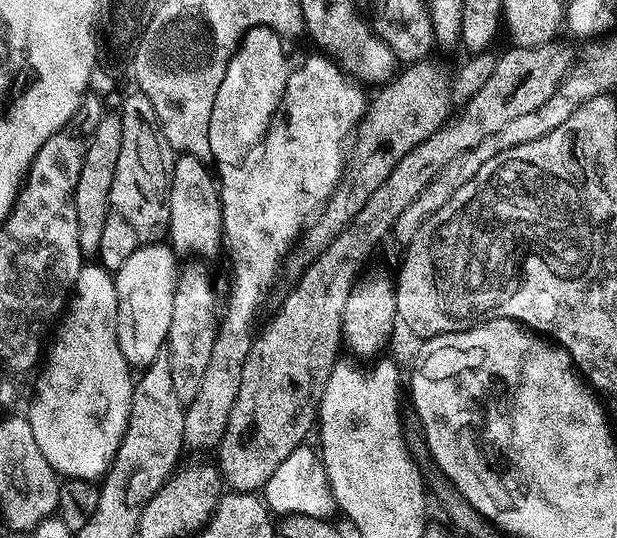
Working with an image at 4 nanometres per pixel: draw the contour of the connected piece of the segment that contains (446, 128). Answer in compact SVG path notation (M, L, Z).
M558 42L540 44L530 48L506 47L505 53L500 53L495 62L495 70L491 70L491 78L483 82L479 94L471 98L471 102L465 104L461 114L446 122L431 138L419 142L407 155L387 174L387 182L367 198L367 206L355 214L355 218L349 225L333 239L324 250L308 261L305 273L297 280L297 285L285 296L281 309L273 318L273 322L254 339L251 350L247 354L247 362L243 362L243 379L239 381L239 394L231 408L228 418L227 430L224 438L217 447L218 471L221 473L224 485L234 492L258 493L264 489L268 480L275 474L275 470L281 466L299 445L302 445L312 426L316 425L320 415L320 401L323 398L323 390L331 378L331 370L339 362L337 351L342 351L343 341L341 338L341 319L343 318L343 306L351 294L355 281L358 279L357 271L365 264L365 259L373 252L373 247L386 235L393 231L393 224L415 202L417 195L432 182L451 162L451 158L459 158L467 150L479 146L483 138L491 138L502 126L508 126L515 118L522 114L531 114L531 110L539 110L551 94L563 82L565 75L575 63L574 53L569 53Z

